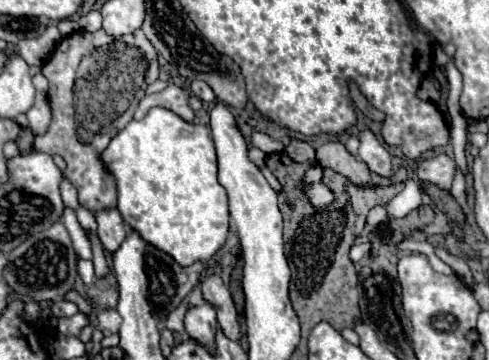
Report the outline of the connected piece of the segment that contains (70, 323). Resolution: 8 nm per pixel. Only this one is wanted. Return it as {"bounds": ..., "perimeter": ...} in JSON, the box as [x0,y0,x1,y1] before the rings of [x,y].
{"bounds":[58,313,88,337],"perimeter":[[[76,313],[72,317],[62,317],[58,321],[58,331],[62,335],[72,335],[72,337],[78,337],[80,331],[88,325],[88,315],[86,313]]]}

